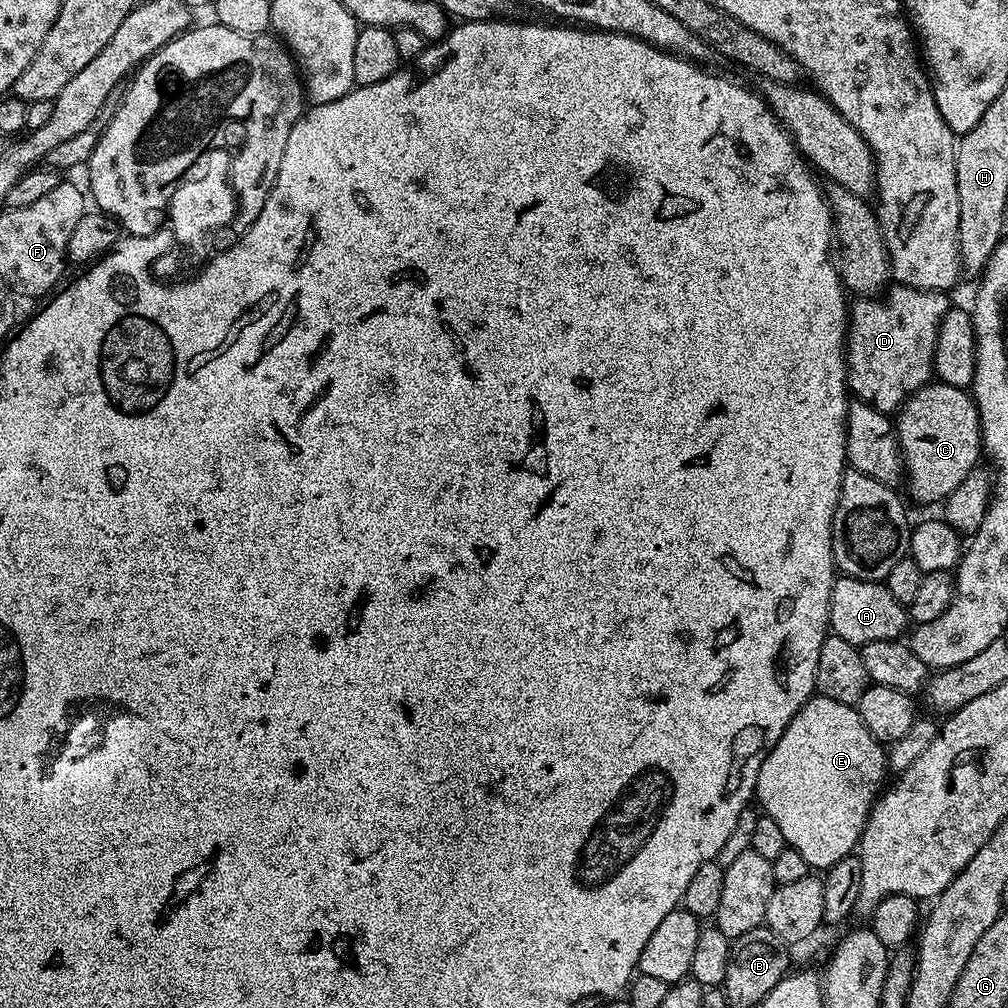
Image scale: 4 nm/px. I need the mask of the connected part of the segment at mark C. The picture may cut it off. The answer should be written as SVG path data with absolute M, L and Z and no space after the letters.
M939 382L923 384L900 405L894 427L908 492L920 504L939 505L981 463L980 412L965 389Z

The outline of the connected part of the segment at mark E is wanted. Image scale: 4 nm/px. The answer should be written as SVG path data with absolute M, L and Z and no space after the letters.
M813 694L800 707L798 714L794 714L782 738L778 738L762 762L754 796L757 801L760 799L763 815L778 822L787 847L798 850L798 854L806 858L809 869L827 870L857 851L874 798L881 795L885 787L884 775L889 775L889 772L885 745L875 740L870 730L866 730L866 722L862 722L855 707Z

